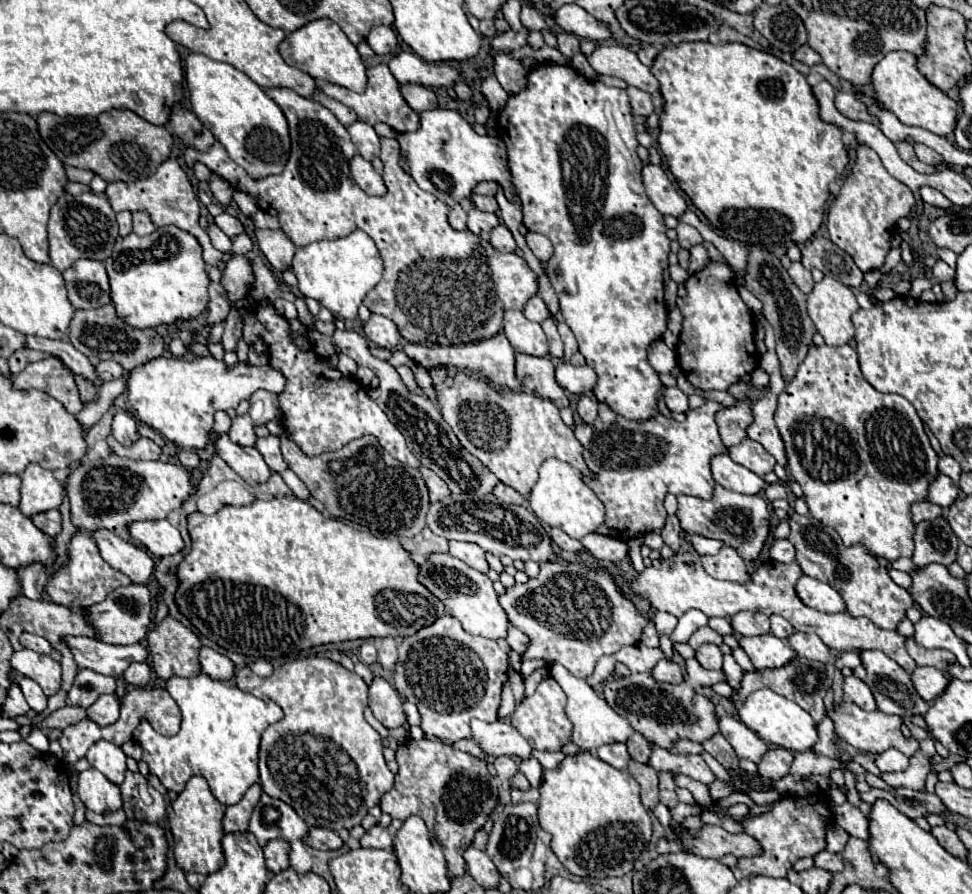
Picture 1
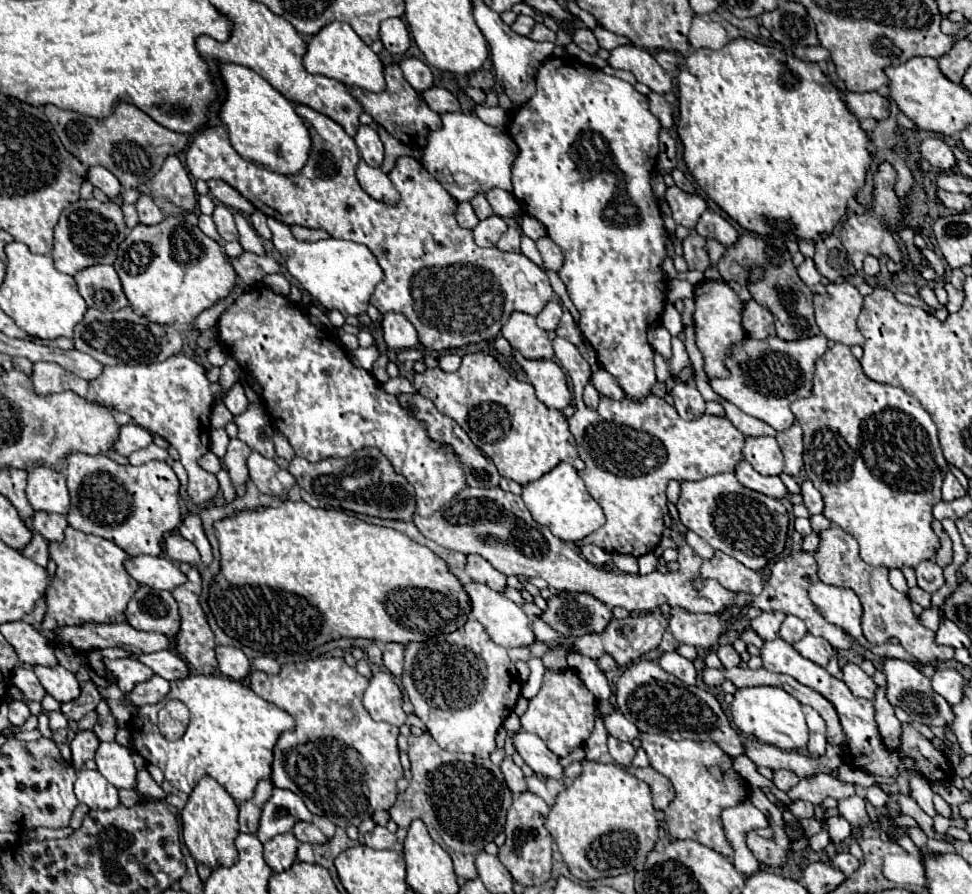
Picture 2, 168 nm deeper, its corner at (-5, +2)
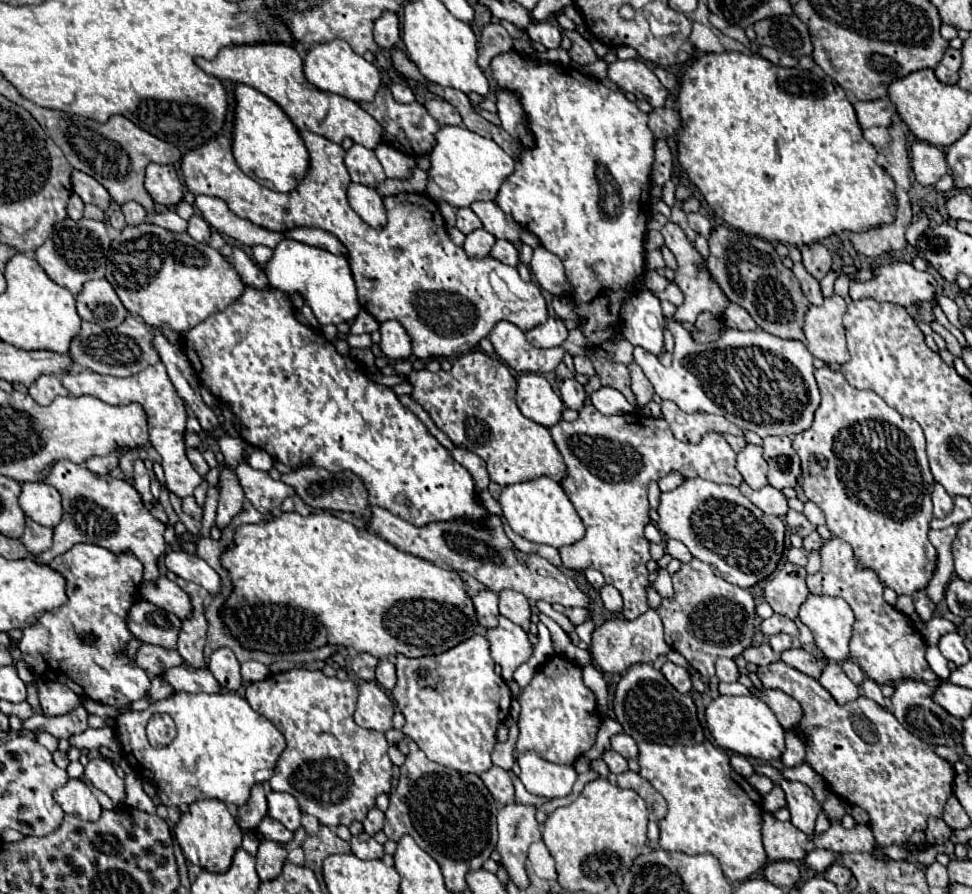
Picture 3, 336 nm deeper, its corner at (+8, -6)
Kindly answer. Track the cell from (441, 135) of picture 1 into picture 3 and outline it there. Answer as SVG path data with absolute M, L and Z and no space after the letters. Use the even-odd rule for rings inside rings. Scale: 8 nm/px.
M441 126L435 140L437 144L431 150L427 194L437 200L445 200L455 208L469 206L475 200L495 200L503 180L515 170L515 160L505 154L491 138L483 138L465 126ZM435 178L445 178L451 182L439 186Z

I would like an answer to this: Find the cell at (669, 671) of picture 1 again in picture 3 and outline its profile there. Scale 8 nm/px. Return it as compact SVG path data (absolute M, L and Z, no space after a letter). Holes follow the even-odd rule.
M665 662L661 672L665 674L665 678L673 684L673 688L681 694L687 694L691 690L691 674L687 668L683 666L677 666L673 662Z

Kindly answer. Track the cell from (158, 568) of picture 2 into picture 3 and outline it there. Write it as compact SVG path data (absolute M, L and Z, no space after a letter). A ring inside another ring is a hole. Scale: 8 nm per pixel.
M161 576L155 584L153 582L141 584L141 594L147 602L151 602L159 608L165 608L167 612L173 612L181 620L189 618L193 612L193 604L191 604L189 596L167 576Z

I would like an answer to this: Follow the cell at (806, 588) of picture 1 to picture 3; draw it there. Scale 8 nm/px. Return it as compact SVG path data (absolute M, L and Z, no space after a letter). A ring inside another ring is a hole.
M809 594L799 608L799 618L813 632L815 644L825 658L835 662L849 658L849 640L855 616L843 598Z

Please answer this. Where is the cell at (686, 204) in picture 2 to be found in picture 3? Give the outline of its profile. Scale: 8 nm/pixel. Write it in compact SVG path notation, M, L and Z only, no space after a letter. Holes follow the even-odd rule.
M673 222L665 224L665 226L661 228L661 234L663 234L663 238L665 238L665 246L673 252L673 256L675 256L675 260L677 260L675 280L673 280L673 282L677 284L677 288L683 292L683 298L685 298L683 304L677 306L675 320L695 324L695 322L697 322L697 316L699 316L701 312L709 312L711 316L721 318L723 312L725 312L725 308L727 308L727 298L725 298L721 286L719 286L719 284L713 280L713 276L709 274L707 264L705 264L705 258L703 258L703 256L697 252L697 248L687 240L685 232L683 232L677 224L673 224Z

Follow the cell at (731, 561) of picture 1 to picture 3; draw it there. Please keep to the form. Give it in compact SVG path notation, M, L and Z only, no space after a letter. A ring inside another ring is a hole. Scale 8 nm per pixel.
M695 558L689 564L681 564L681 568L673 574L673 586L675 598L665 598L657 610L665 626L665 642L669 648L685 656L685 660L701 676L711 678L715 674L715 660L719 656L735 660L745 648L753 646L755 602L749 590L717 578L709 564Z

